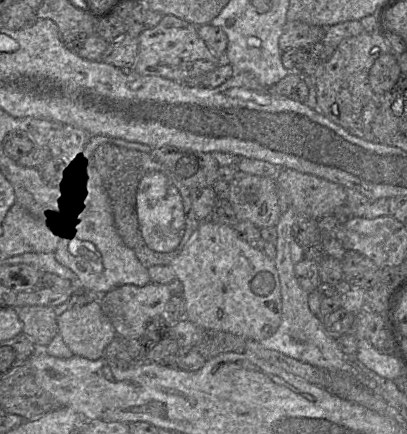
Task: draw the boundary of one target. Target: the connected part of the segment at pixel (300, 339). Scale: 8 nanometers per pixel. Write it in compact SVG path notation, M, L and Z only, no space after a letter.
M290 207L281 214L276 225L277 240L275 267L279 275L282 298L281 322L276 332L262 341L261 345L267 349L278 351L288 357L312 366L321 368L330 373L343 373L352 376L351 367L344 363L345 353L343 353L336 342L330 337L323 326L322 319L317 317L309 308L308 295L299 284L295 275L295 264L291 259L291 243L293 238L293 225L297 218L297 211Z

